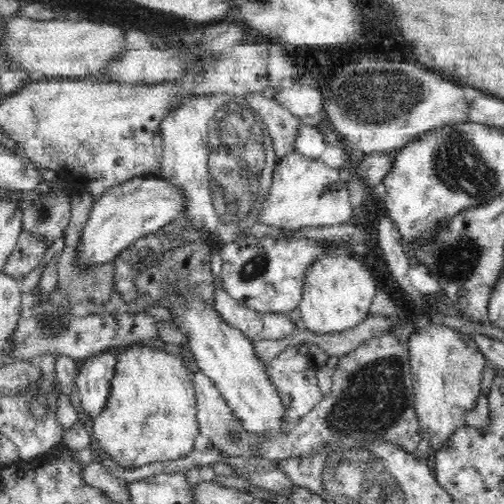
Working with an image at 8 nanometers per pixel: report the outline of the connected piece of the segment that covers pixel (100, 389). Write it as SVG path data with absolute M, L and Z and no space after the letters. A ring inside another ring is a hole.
M116 354L93 355L80 361L75 378L84 412L93 416L106 406L110 392L110 380L114 376Z

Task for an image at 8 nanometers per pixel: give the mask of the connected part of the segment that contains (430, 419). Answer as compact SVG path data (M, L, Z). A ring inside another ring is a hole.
M431 316L427 325L415 326L414 332L408 340L408 356L410 372L415 392L415 411L423 432L423 437L431 442L431 451L440 448L448 436L460 426L466 425L466 415L471 408L476 406L478 397L483 394L481 390L482 371L488 361L480 351L480 348L472 339L456 329L444 325L444 322L436 320L437 316Z

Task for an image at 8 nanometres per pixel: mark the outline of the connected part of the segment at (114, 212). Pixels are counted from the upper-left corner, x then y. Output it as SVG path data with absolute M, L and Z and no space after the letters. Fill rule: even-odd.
M160 175L135 176L112 185L94 202L80 242L79 261L84 267L112 264L117 254L136 240L158 234L175 221L184 220L188 199L184 189Z

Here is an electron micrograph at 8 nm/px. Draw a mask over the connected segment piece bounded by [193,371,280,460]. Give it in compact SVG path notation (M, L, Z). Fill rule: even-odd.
M202 371L193 374L193 385L195 386L195 399L197 400L198 434L206 439L210 439L210 449L220 451L222 456L234 456L234 458L263 458L259 456L259 448L266 441L276 440L280 434L257 434L257 432L248 432L240 422L240 419L234 414L234 411L226 399L220 395L216 385L210 381L208 376Z

